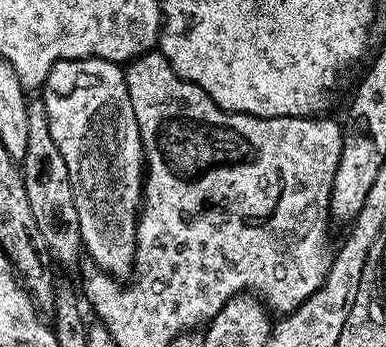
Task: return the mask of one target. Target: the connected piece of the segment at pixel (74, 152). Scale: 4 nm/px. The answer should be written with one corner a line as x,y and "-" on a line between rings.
98,57
60,61
51,67
43,86
43,100
49,116
51,139
55,139
55,147
63,151
63,163
67,163
67,171
71,175
84,252
92,264
109,276
128,278
135,269
133,256
137,250
137,219
143,204
145,148
135,111
131,107
124,68
118,62

